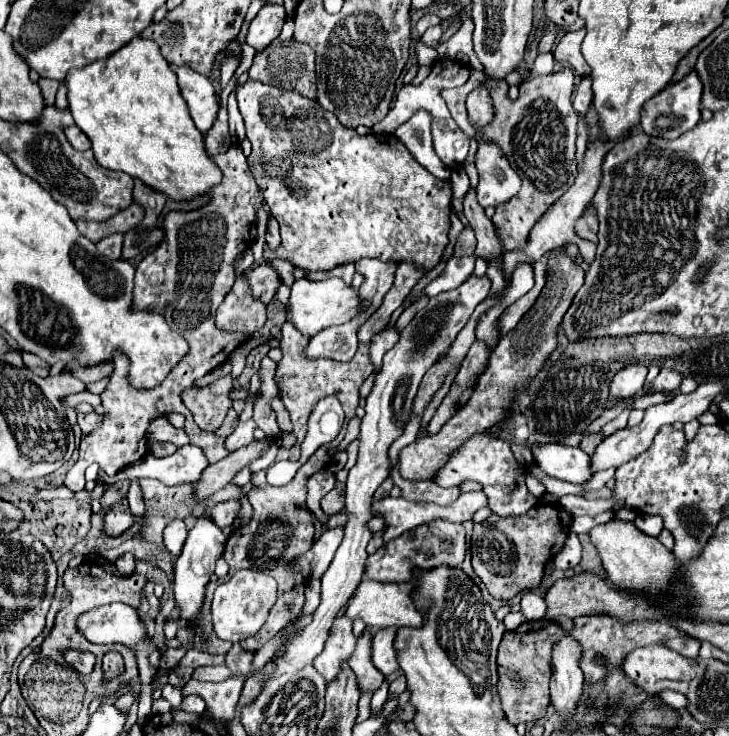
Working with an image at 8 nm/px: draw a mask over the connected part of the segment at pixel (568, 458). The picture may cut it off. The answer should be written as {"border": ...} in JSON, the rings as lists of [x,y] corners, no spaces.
{"border":[[[561,443],[531,445],[535,463],[551,477],[569,483],[585,483],[591,477],[589,455],[579,447],[569,447]]]}

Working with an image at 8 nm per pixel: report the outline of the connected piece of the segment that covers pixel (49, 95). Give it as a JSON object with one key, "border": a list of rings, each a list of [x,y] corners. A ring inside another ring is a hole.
{"border":[[[39,79],[39,87],[41,87],[41,95],[45,99],[45,105],[53,105],[55,103],[55,95],[59,89],[59,81],[55,79]]]}

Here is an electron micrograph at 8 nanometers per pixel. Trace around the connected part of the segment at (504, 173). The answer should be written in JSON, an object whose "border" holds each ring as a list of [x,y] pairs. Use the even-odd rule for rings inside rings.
{"border":[[[479,141],[475,165],[479,171],[479,205],[501,205],[519,191],[519,175],[511,169],[507,157],[503,157],[503,149],[499,149],[499,145],[495,145],[493,141]]]}

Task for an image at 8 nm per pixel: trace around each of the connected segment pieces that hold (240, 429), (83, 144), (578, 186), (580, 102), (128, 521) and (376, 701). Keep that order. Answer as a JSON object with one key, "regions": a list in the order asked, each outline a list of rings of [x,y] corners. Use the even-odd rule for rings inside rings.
{"regions":[[[[249,421],[249,423],[239,423],[237,429],[225,439],[225,447],[227,451],[235,451],[235,449],[241,449],[245,445],[249,445],[253,441],[253,431],[255,431],[255,421]]],[[[77,125],[67,127],[65,133],[67,133],[67,139],[71,141],[71,145],[73,145],[77,151],[89,151],[89,149],[91,149],[91,141],[87,141],[87,135],[85,135]]],[[[593,143],[593,145],[587,147],[585,161],[583,161],[583,165],[579,165],[579,175],[577,175],[575,183],[569,187],[569,191],[565,195],[561,195],[559,201],[555,201],[555,205],[551,205],[551,209],[547,209],[547,213],[539,219],[539,225],[535,225],[535,229],[531,229],[531,237],[527,237],[527,245],[523,249],[515,249],[515,251],[509,251],[505,255],[505,263],[503,263],[503,273],[505,273],[505,279],[507,279],[505,289],[509,287],[511,275],[517,269],[517,265],[521,265],[521,263],[535,263],[547,251],[551,251],[551,249],[555,249],[559,245],[565,245],[565,243],[571,243],[571,241],[575,241],[575,243],[581,241],[577,237],[577,233],[575,233],[575,221],[581,217],[581,213],[585,211],[587,203],[595,195],[595,189],[599,187],[599,181],[601,181],[601,163],[603,163],[605,153],[611,147],[613,147],[613,143]]],[[[583,77],[581,83],[577,85],[575,89],[575,99],[573,99],[573,107],[579,111],[579,113],[587,113],[589,105],[591,105],[591,81],[589,77]]],[[[113,505],[105,509],[105,531],[109,535],[121,535],[125,529],[133,525],[133,515],[129,513],[127,505]]],[[[383,681],[383,685],[379,687],[379,691],[373,693],[373,699],[371,699],[371,717],[377,717],[379,711],[381,711],[381,707],[385,705],[385,701],[387,701],[387,687],[389,687],[389,683]]]]}

